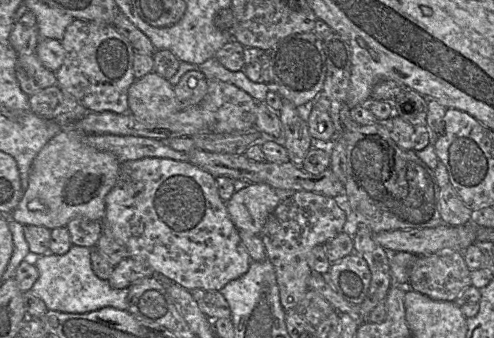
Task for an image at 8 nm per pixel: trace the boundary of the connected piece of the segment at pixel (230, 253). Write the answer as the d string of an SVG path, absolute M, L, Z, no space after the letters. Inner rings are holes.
M145 157L123 161L118 178L105 197L102 233L125 246L129 256L141 257L153 268L188 291L220 291L228 282L243 276L252 262L232 222L226 203L218 194L216 178L191 162Z

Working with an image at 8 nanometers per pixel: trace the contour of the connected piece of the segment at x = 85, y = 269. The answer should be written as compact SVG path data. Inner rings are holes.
M72 245L63 255L46 253L33 256L39 271L39 277L32 287L32 292L42 299L48 310L64 313L87 313L104 307L127 310L129 288L116 289L107 280L98 278L91 265L91 248Z

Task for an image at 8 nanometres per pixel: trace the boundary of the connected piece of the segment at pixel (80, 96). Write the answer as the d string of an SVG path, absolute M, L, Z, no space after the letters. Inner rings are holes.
M75 19L66 28L61 43L65 58L55 72L56 85L89 112L128 112L128 88L136 80L133 74L135 52L128 39L111 24Z

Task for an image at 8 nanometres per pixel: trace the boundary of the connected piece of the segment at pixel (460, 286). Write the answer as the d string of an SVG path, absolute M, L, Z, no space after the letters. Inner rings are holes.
M461 251L418 255L410 269L409 288L433 300L455 301L471 285L470 273Z

